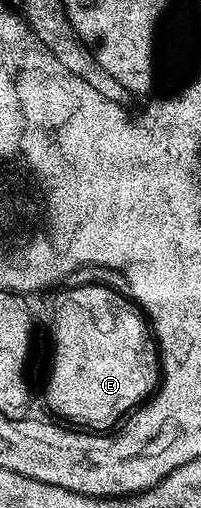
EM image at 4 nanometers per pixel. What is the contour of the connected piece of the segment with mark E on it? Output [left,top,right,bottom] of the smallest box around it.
[45,283,161,433]

